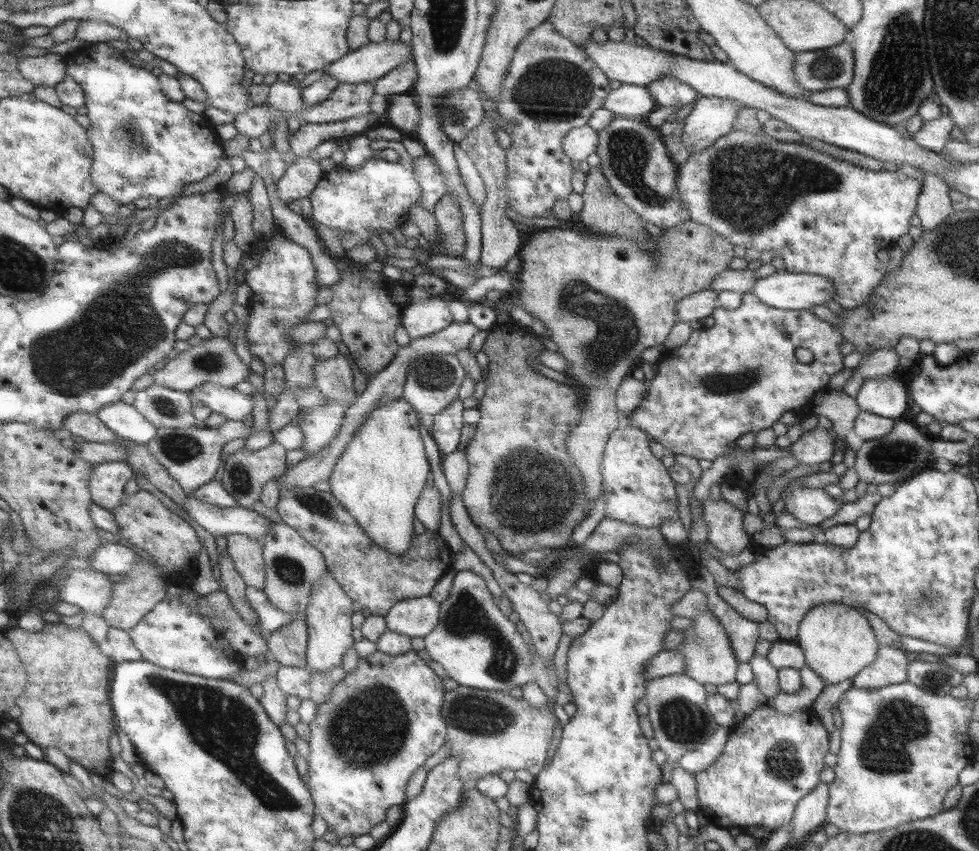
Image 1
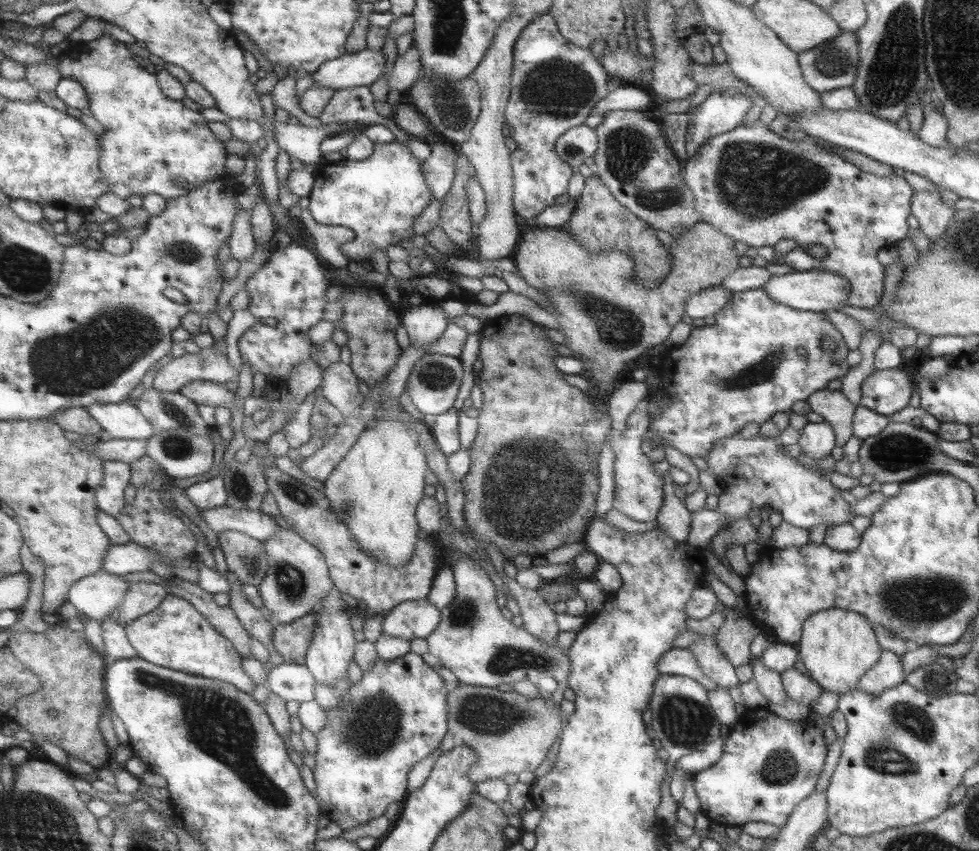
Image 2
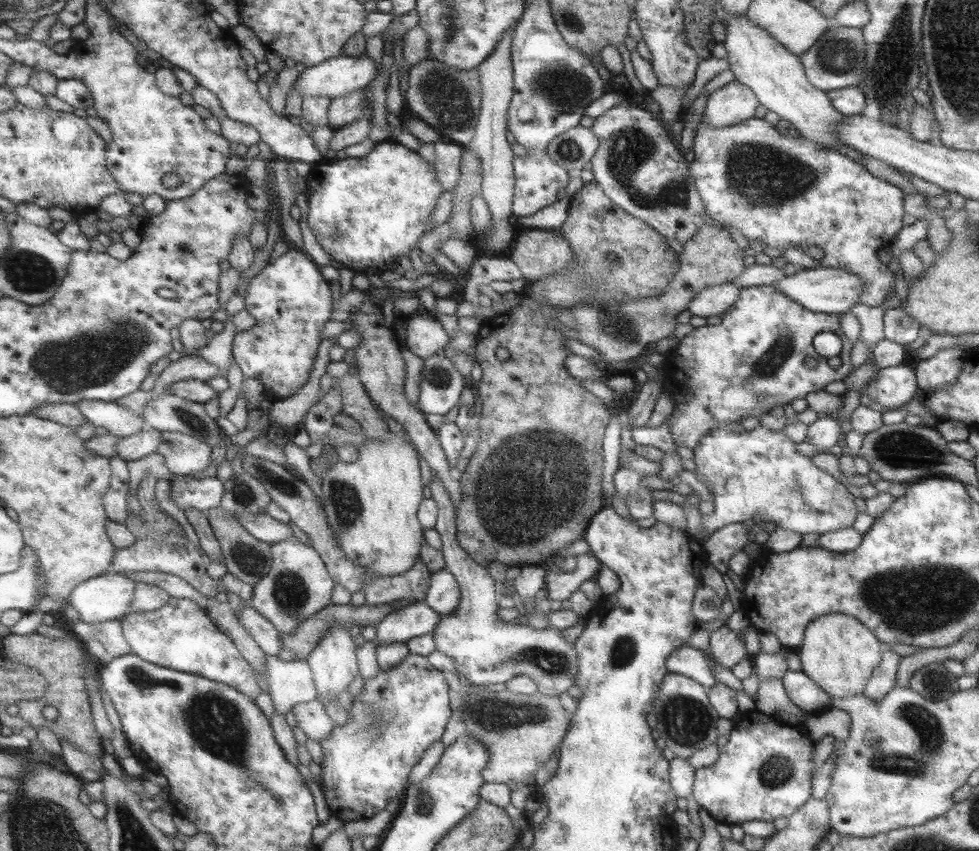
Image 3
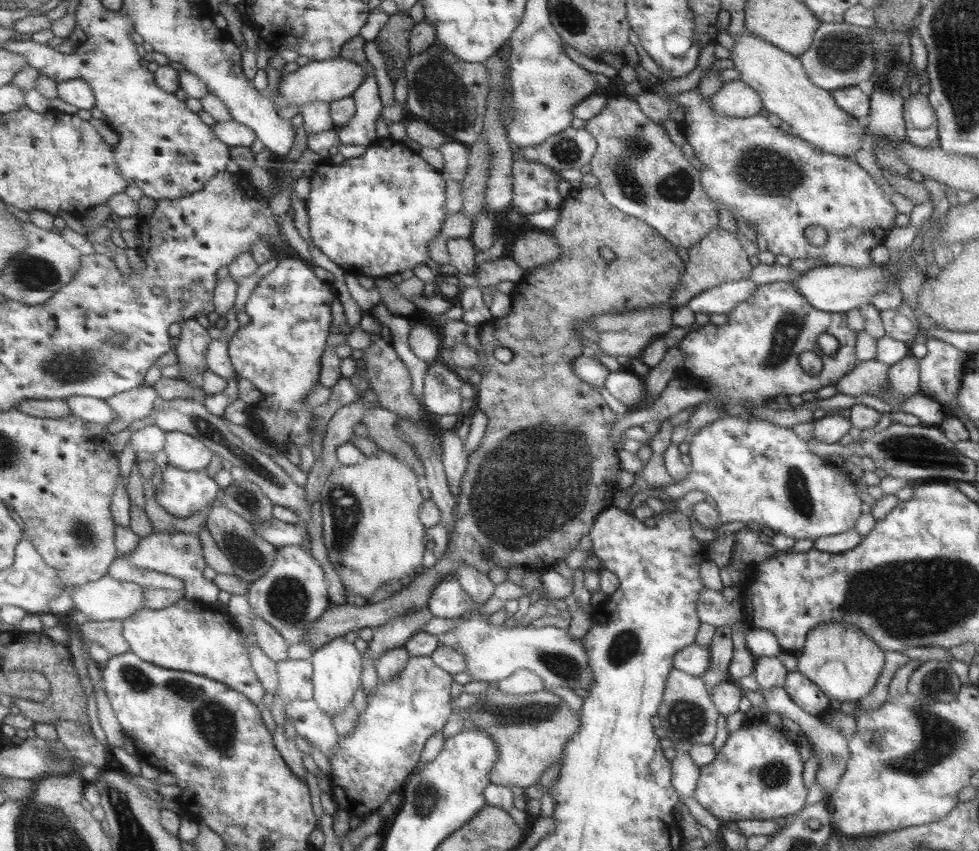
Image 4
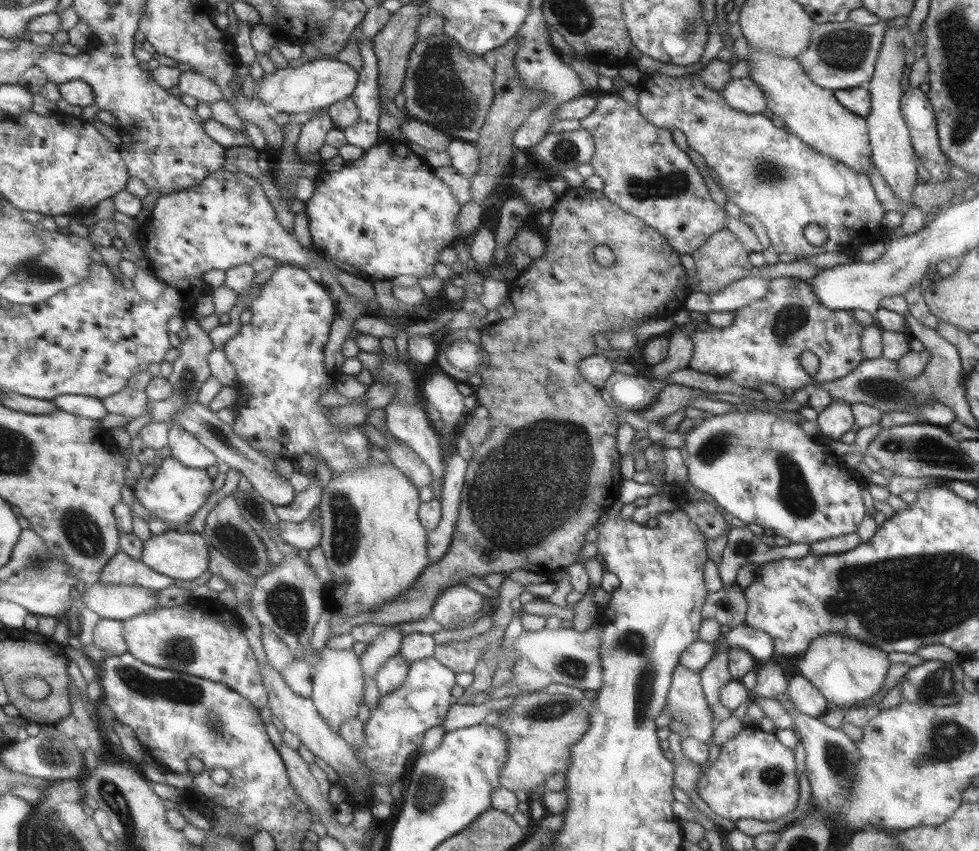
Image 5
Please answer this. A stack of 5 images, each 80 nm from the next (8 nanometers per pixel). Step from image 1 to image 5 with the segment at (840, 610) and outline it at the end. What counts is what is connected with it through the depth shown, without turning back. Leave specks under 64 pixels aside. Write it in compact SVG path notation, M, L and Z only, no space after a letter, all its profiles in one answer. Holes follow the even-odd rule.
M837 633L811 639L803 658L797 662L799 675L813 685L827 702L851 708L881 690L889 666L886 652Z

